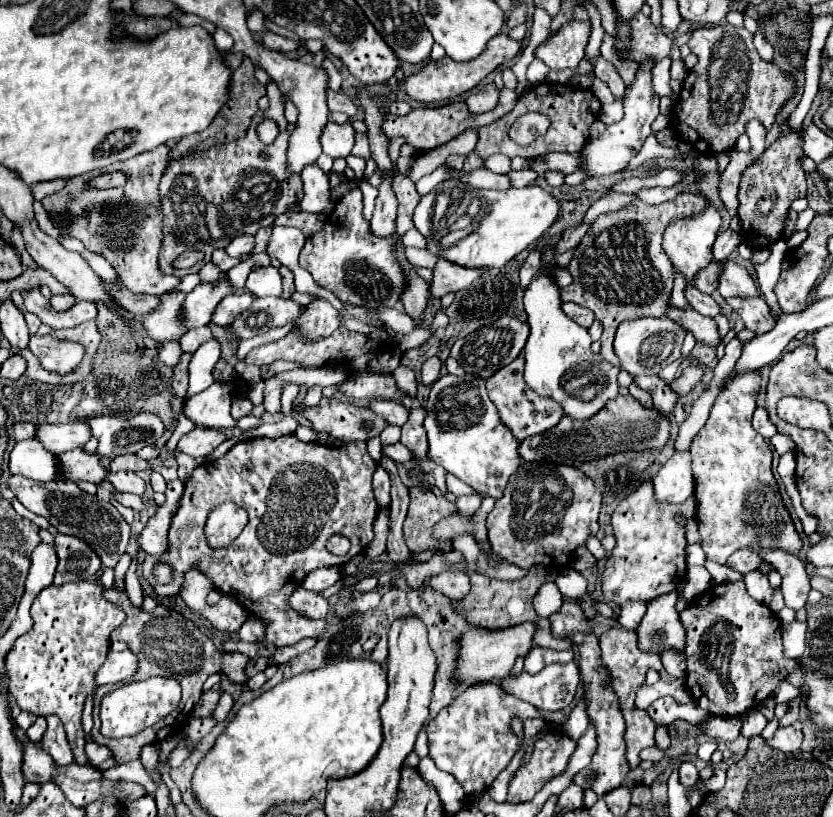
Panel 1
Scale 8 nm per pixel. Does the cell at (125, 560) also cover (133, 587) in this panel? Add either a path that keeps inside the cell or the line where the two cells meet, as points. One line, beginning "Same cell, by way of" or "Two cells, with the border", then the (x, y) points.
Two cells, with the border (125, 589), (125, 576), (127, 576), (127, 570), (129, 570), (129, 566), (131, 566), (133, 558)

